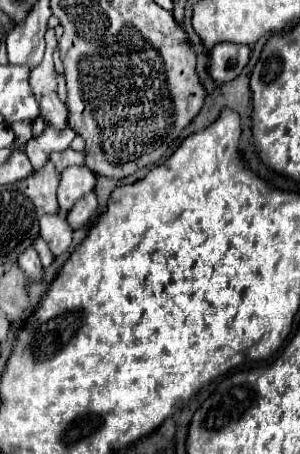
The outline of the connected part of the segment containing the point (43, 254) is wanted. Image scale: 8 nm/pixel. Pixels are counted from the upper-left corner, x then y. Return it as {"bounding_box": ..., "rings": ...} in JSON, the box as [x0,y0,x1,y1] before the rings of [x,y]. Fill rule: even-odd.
{"bounding_box":[33,237,53,267],"rings":[[[37,237],[35,243],[33,243],[33,247],[37,247],[37,255],[39,255],[39,259],[41,259],[41,265],[43,265],[43,267],[49,267],[51,261],[53,261],[53,255],[51,255],[49,247],[45,245],[45,241],[43,241],[41,237]]]}

